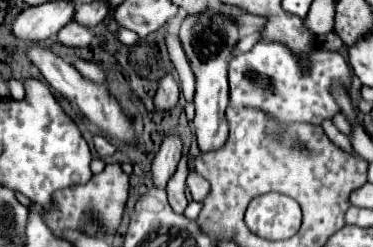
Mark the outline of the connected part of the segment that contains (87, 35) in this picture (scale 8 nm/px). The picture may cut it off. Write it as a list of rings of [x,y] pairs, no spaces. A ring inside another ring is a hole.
[[[71,21],[57,33],[57,39],[69,47],[85,47],[93,41],[93,37],[95,37],[95,31],[87,29],[85,25],[79,25],[77,21]]]

